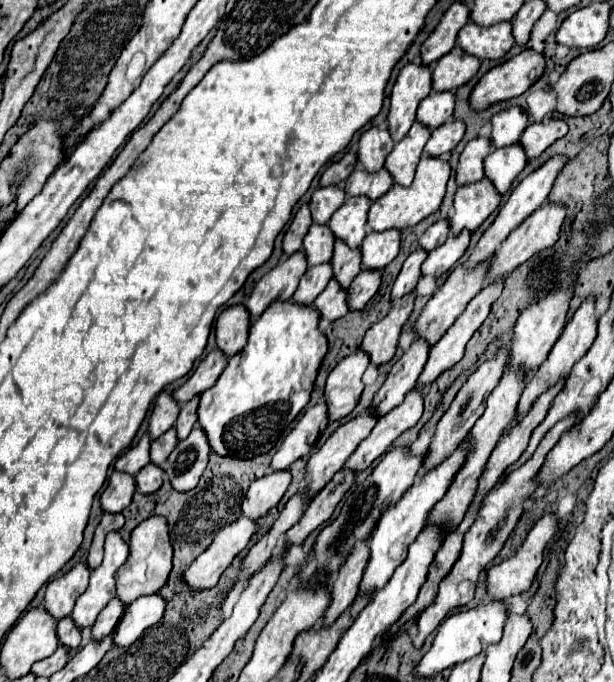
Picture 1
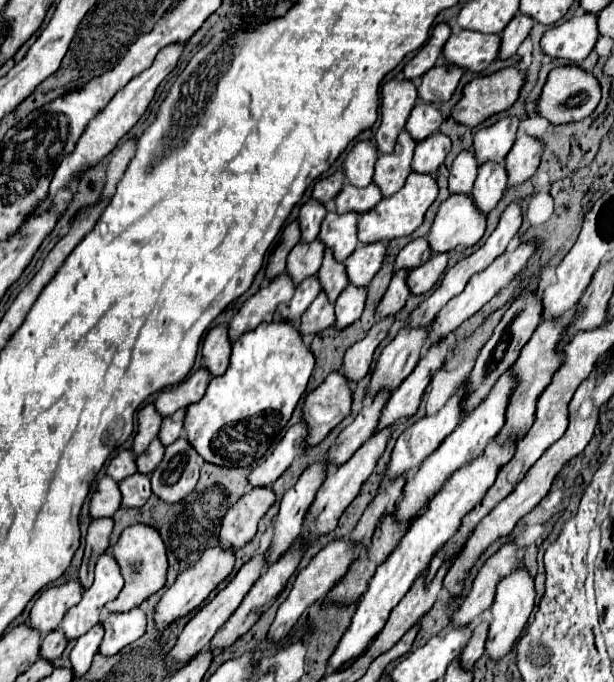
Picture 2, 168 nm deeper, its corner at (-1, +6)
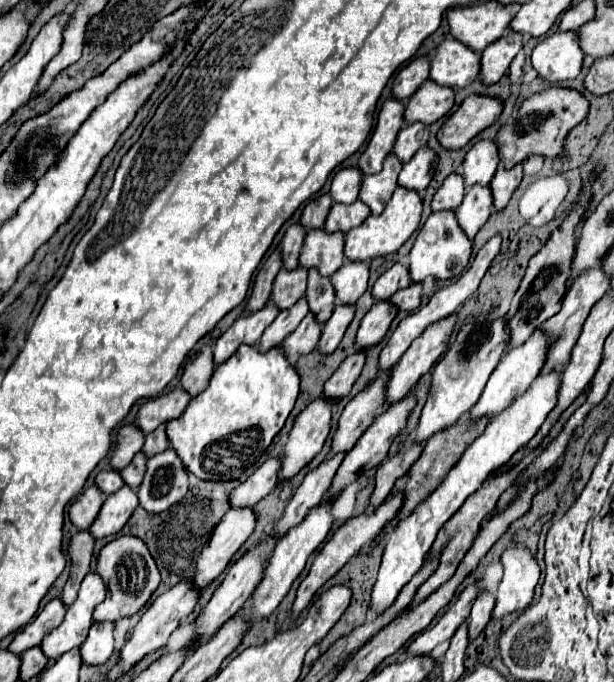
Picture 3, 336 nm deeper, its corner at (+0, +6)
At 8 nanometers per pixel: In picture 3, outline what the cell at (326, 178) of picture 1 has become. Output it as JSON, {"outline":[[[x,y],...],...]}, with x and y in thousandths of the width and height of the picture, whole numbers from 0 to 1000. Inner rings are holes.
{"outline":[[[528,284],[521,287],[518,293],[508,293],[498,299],[498,305],[492,308],[492,320],[489,320],[489,328],[498,331],[502,337],[511,337],[511,334],[524,334],[528,331],[528,323],[531,323],[531,314],[537,308],[541,296],[537,296],[537,287]]]}

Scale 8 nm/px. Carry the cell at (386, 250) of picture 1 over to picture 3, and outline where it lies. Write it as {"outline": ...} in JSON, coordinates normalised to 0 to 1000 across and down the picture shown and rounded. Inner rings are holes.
{"outline":[[[560,384],[560,390],[537,405],[547,440],[554,446],[580,446],[599,422],[599,402],[596,384]]]}

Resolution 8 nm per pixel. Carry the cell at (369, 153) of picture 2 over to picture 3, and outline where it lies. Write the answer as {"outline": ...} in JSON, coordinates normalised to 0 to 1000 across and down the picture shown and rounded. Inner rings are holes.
{"outline":[[[560,246],[554,249],[537,276],[537,290],[547,299],[573,299],[583,290],[583,279],[590,270],[590,255],[580,246]]]}

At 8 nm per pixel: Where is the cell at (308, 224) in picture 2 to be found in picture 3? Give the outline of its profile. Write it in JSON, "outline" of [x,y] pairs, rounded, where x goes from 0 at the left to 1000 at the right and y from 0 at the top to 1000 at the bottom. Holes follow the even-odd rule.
{"outline":[[[479,328],[469,334],[459,358],[456,358],[456,372],[459,372],[459,390],[466,396],[479,396],[485,393],[485,372],[492,364],[498,346],[498,334],[492,334],[489,328]]]}

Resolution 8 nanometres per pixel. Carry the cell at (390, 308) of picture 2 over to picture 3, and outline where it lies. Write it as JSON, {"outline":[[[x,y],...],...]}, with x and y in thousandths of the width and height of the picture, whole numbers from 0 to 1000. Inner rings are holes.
{"outline":[[[609,443],[609,449],[586,469],[577,510],[596,513],[616,504],[625,496],[625,490],[632,487],[632,478],[642,463],[645,463],[645,452],[635,443]]]}

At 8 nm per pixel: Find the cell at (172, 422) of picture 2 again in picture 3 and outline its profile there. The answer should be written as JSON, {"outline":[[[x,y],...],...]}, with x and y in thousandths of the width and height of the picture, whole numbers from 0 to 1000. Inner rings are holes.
{"outline":[[[261,625],[257,630],[238,636],[238,648],[235,648],[235,654],[231,654],[231,663],[238,666],[238,672],[248,672],[248,669],[254,669],[254,666],[261,666],[261,663],[267,663],[267,660],[274,657],[267,628],[270,628],[270,625]]]}

